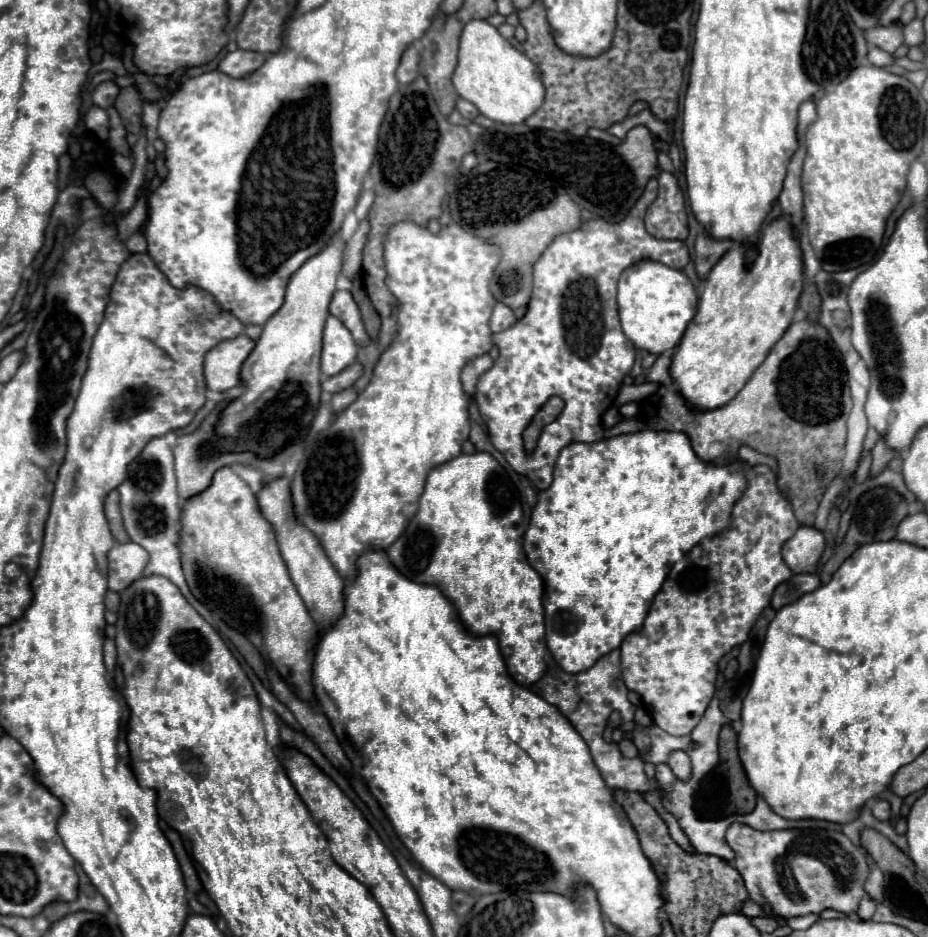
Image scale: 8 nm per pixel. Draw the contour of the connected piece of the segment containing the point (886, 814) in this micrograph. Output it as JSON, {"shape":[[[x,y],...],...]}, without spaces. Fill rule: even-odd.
{"shape":[[[876,800],[874,808],[872,808],[872,814],[878,820],[890,820],[890,804],[886,800]]]}

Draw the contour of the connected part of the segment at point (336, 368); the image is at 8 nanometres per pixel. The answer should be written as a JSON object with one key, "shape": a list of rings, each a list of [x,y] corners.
{"shape":[[[328,316],[324,326],[324,346],[322,346],[322,374],[334,376],[342,372],[346,366],[356,362],[358,346],[350,334],[350,330],[336,318]]]}

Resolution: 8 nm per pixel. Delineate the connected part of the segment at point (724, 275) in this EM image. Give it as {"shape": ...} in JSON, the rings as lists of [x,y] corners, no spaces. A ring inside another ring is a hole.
{"shape":[[[778,218],[762,232],[758,256],[746,264],[744,246],[732,248],[710,270],[698,312],[688,324],[670,364],[670,376],[680,396],[694,410],[714,410],[728,404],[764,362],[770,348],[792,322],[802,294],[802,250],[786,218]]]}

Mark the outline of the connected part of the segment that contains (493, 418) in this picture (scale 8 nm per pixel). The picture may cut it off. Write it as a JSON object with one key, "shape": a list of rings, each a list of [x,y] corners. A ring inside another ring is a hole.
{"shape":[[[652,178],[644,194],[638,198],[636,206],[628,212],[628,218],[622,222],[606,222],[602,218],[588,220],[582,228],[566,232],[556,236],[550,246],[544,250],[544,254],[534,264],[534,284],[532,284],[532,298],[528,304],[528,310],[524,318],[520,318],[514,326],[510,326],[504,332],[498,332],[492,336],[494,344],[500,350],[500,358],[494,362],[494,366],[480,376],[480,382],[476,386],[474,400],[478,404],[480,416],[488,428],[490,440],[496,450],[504,452],[508,464],[518,472],[530,478],[530,482],[546,490],[552,484],[552,470],[556,464],[556,458],[560,450],[572,442],[598,442],[604,436],[602,428],[602,412],[614,402],[614,396],[618,394],[618,388],[622,384],[622,378],[630,372],[634,364],[634,346],[620,330],[618,320],[618,308],[616,308],[616,284],[628,266],[652,258],[656,262],[662,262],[670,268],[682,270],[688,260],[688,248],[680,240],[658,240],[650,236],[644,228],[644,214],[654,198],[658,194],[658,180]],[[550,396],[560,396],[564,400],[562,414],[542,428],[542,434],[536,442],[536,448],[532,454],[526,454],[522,448],[522,432],[532,422],[534,414],[542,408],[542,404]]]}

